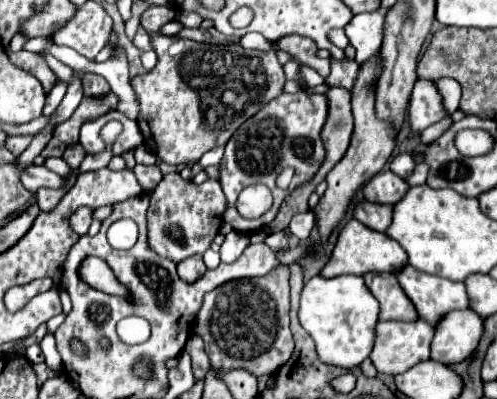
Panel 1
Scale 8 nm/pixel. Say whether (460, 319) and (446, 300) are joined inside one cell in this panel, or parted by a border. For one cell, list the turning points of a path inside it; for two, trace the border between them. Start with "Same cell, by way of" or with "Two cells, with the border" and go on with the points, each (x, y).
Two cells, with the border (434, 327), (437, 325), (437, 322), (441, 320), (441, 318), (447, 312), (452, 312), (455, 310), (466, 310), (467, 308), (469, 308)

